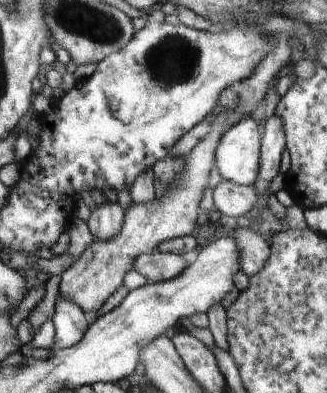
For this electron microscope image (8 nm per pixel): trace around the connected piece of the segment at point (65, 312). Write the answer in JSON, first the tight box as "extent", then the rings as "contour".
{"extent":[52,298,89,350],"contour":[[[59,298],[56,302],[56,312],[52,318],[54,322],[54,350],[66,350],[82,340],[89,324],[84,310],[70,300]]]}

